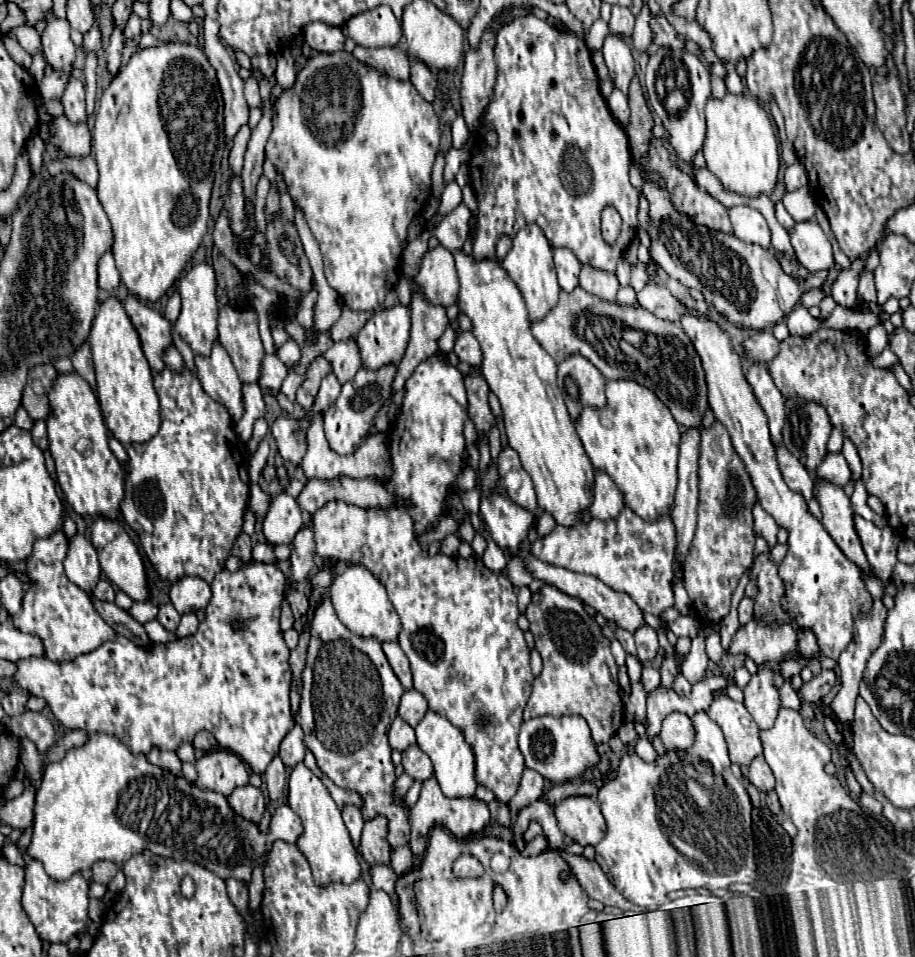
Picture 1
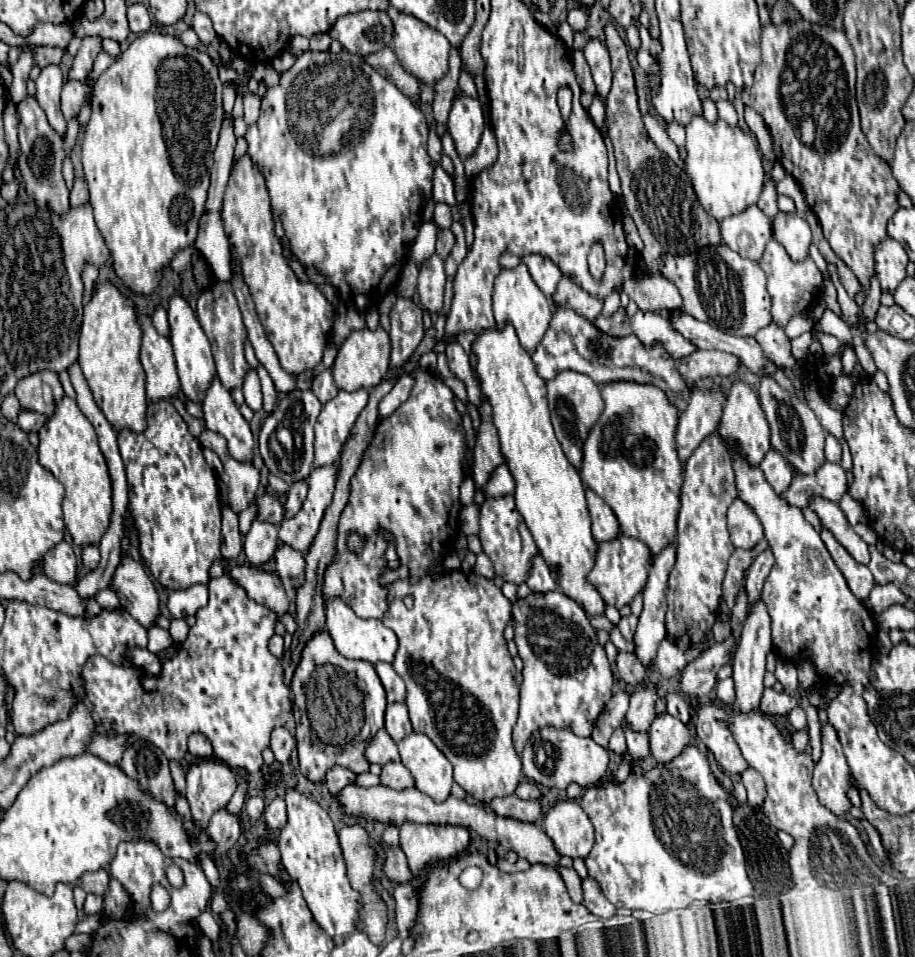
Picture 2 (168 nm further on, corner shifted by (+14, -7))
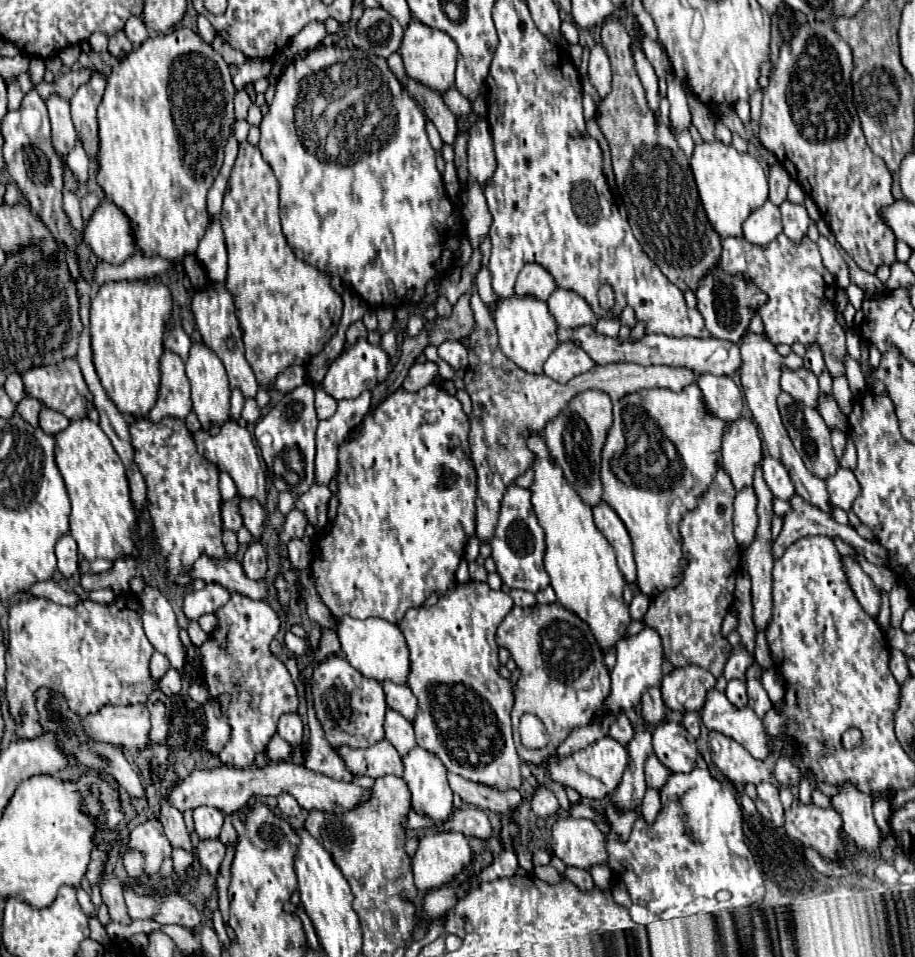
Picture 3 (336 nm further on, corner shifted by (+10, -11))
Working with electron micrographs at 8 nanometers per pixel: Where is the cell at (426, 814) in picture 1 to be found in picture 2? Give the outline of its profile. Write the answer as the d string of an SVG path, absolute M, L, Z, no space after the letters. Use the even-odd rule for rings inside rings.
M404 822L400 826L400 846L414 876L422 874L430 864L458 856L468 848L468 842L468 830L462 826L414 822Z

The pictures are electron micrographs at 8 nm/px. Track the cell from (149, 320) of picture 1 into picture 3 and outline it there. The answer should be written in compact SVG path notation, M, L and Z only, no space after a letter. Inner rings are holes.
M164 352L160 358L160 390L158 402L150 410L150 420L162 420L174 416L184 420L192 410L190 382L184 374L184 362L174 352Z

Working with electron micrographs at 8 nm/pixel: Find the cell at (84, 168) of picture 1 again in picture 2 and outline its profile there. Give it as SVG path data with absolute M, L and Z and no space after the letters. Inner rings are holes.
M76 178L74 188L72 188L72 192L70 192L70 204L72 204L72 206L82 206L82 204L86 204L88 200L90 200L90 194L88 194L86 182L84 182L82 178Z

